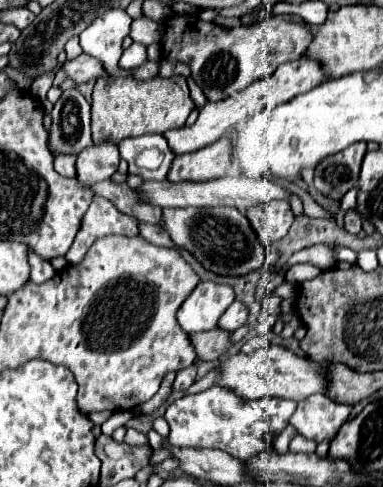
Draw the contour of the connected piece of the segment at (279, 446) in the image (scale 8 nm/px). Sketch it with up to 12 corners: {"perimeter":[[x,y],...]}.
{"perimeter":[[288,425],[273,442],[275,452],[285,454],[289,443],[297,434]]}

